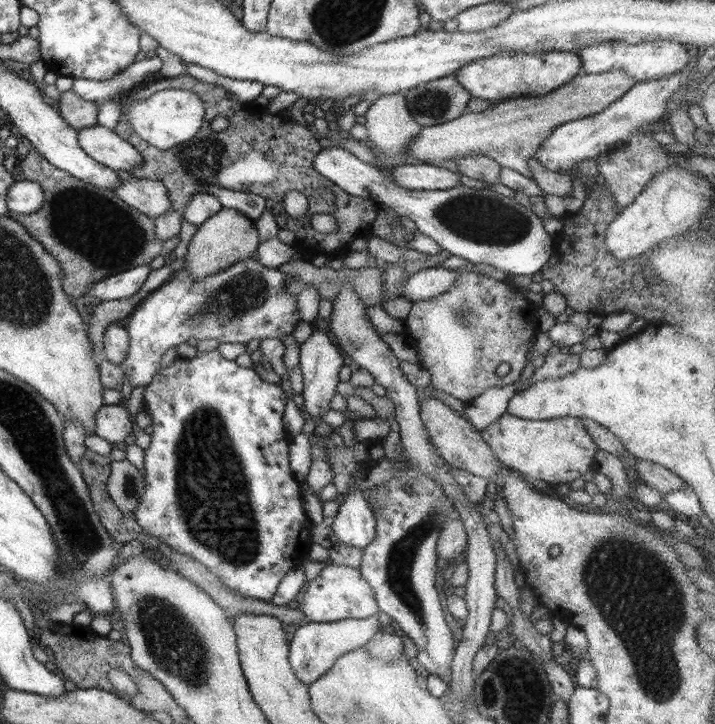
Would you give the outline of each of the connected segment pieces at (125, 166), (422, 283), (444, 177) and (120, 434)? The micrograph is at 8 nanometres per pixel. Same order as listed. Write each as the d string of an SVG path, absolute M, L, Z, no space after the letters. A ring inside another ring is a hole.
M92 126L77 132L78 144L90 158L112 170L130 172L142 164L136 147L104 126Z
M437 266L419 270L405 280L402 296L413 303L437 298L453 285L456 277L457 272Z
M415 161L392 169L391 178L406 190L446 190L460 184L457 172L440 165Z
M116 404L104 405L96 411L93 432L113 445L126 440L126 436L133 430L131 425L126 407Z

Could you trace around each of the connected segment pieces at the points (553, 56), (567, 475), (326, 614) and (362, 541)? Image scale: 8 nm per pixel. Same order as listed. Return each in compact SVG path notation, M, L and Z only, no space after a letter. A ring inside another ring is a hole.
M506 49L503 53L469 62L454 75L474 98L494 103L518 97L544 96L578 76L581 68L582 61L573 51L535 50L523 53Z
M506 412L480 433L493 450L494 457L506 469L518 471L524 478L538 478L554 484L571 483L597 468L595 457L600 448L588 434L580 417L524 420Z
M328 563L313 580L307 582L303 604L299 609L305 614L307 622L336 622L350 618L360 620L379 612L374 591L359 569L334 563Z
M356 462L356 471L352 474L352 491L338 507L331 527L338 540L344 544L365 549L376 536L376 519L364 494L355 488L355 478L360 474L362 463Z

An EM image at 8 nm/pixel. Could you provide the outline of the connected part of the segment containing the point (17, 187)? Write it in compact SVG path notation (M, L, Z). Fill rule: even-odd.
M26 180L14 181L7 190L7 207L18 214L38 212L44 204L44 191L37 182Z

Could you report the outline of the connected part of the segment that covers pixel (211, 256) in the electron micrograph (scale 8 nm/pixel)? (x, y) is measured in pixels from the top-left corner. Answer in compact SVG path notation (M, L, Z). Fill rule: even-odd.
M223 207L198 227L189 242L183 270L193 279L206 278L235 262L252 259L260 243L261 238L254 220L235 208Z

